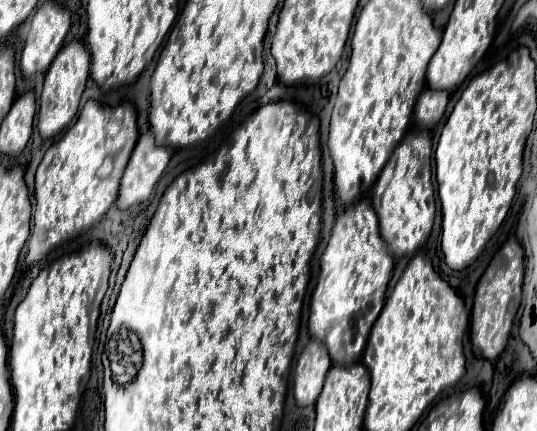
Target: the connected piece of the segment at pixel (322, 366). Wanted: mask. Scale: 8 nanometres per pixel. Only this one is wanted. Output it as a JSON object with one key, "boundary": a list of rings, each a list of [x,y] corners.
{"boundary":[[[312,339],[296,363],[294,399],[298,407],[310,407],[316,403],[330,365],[332,361],[326,347]]]}

